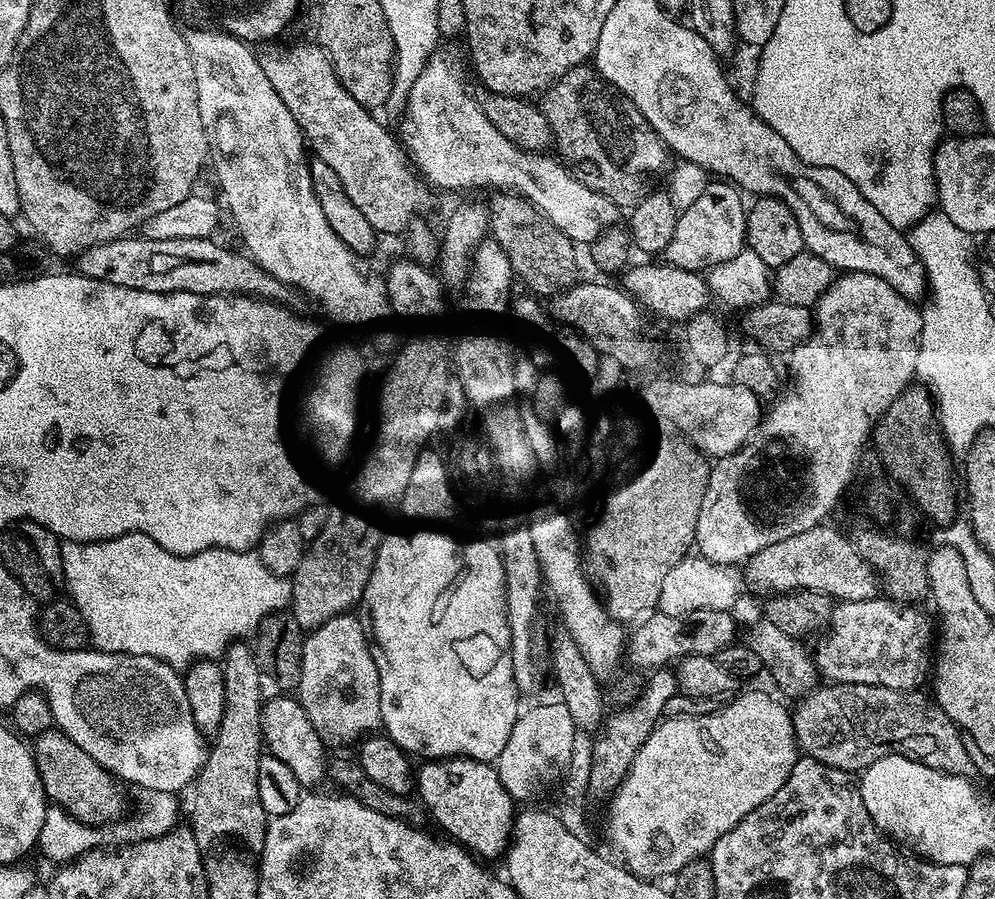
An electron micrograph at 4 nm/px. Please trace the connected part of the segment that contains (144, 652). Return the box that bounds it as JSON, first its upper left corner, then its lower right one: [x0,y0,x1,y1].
[61,532,292,670]

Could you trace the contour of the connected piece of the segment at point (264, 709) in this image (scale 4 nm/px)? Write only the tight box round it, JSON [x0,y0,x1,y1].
[260,694,326,790]

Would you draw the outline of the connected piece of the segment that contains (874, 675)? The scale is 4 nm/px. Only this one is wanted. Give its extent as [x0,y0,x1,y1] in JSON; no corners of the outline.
[814,598,934,692]

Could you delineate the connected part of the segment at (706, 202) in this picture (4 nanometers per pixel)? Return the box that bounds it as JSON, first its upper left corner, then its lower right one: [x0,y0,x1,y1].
[666,182,748,273]

